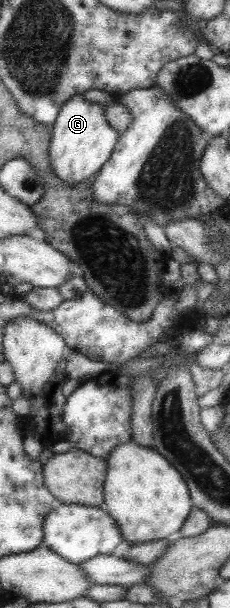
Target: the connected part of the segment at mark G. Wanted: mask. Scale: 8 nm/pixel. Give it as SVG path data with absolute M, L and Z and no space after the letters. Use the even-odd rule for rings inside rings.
M81 93L71 96L59 108L57 117L50 127L48 162L51 171L59 181L79 183L95 176L107 161L117 143L118 132L104 120L102 105L87 102Z

